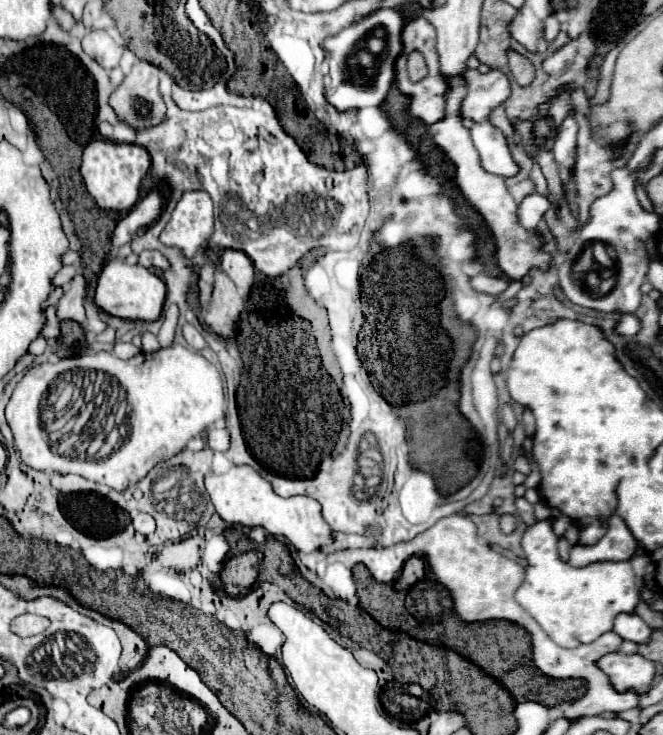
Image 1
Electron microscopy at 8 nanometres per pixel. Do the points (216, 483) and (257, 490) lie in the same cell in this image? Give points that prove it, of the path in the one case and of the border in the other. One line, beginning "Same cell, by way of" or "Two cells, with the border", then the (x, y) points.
Same cell, by way of (234, 494)

